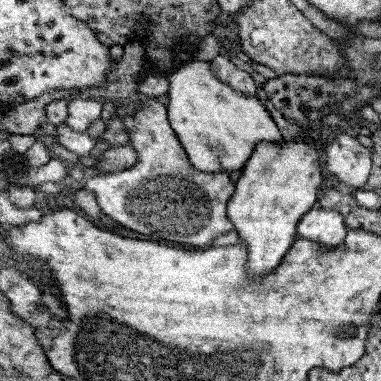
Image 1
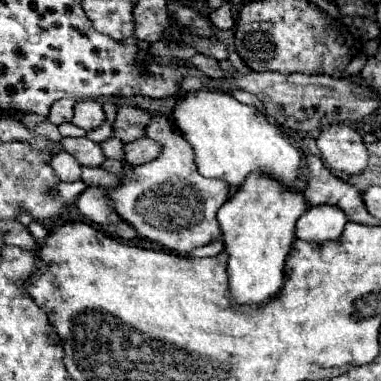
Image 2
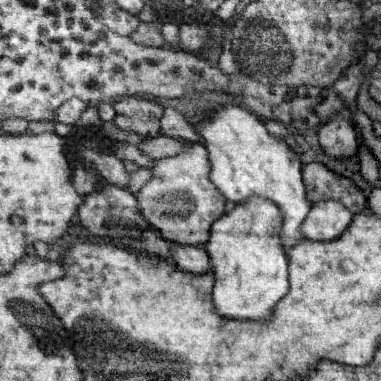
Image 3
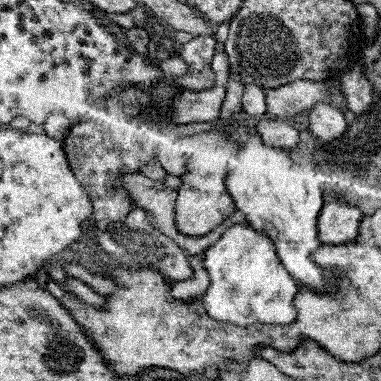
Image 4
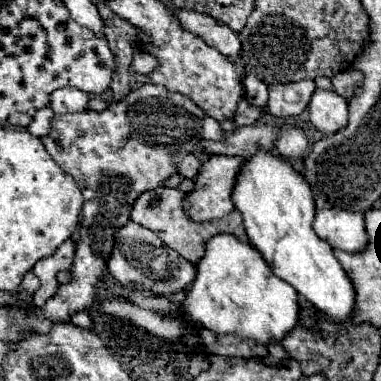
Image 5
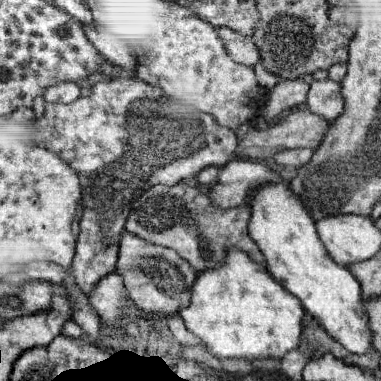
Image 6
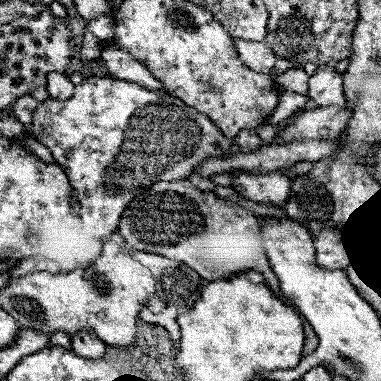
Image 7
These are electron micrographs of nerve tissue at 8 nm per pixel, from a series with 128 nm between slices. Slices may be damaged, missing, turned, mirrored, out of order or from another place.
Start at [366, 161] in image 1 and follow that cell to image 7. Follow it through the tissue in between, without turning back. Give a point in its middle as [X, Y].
[326, 85]

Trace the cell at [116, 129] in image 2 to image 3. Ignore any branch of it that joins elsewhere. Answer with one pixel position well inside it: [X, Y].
[132, 114]

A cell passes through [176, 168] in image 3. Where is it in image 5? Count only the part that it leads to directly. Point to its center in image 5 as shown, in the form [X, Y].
[212, 199]

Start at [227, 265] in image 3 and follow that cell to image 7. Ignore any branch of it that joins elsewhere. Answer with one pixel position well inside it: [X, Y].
[238, 331]

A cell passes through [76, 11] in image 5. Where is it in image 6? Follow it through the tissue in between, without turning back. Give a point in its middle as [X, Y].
[115, 49]

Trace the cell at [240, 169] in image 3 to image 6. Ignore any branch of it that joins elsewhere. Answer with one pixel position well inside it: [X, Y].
[288, 237]

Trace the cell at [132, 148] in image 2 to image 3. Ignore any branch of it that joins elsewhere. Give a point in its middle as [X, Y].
[161, 147]

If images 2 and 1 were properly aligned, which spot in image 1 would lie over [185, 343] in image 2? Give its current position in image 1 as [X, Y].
[185, 343]

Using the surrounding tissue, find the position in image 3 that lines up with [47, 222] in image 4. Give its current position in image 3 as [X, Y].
[41, 221]

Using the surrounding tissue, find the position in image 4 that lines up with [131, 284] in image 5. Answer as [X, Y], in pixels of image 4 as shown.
[137, 285]

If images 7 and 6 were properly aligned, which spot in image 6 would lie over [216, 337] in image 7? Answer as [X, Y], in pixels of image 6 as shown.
[216, 337]

